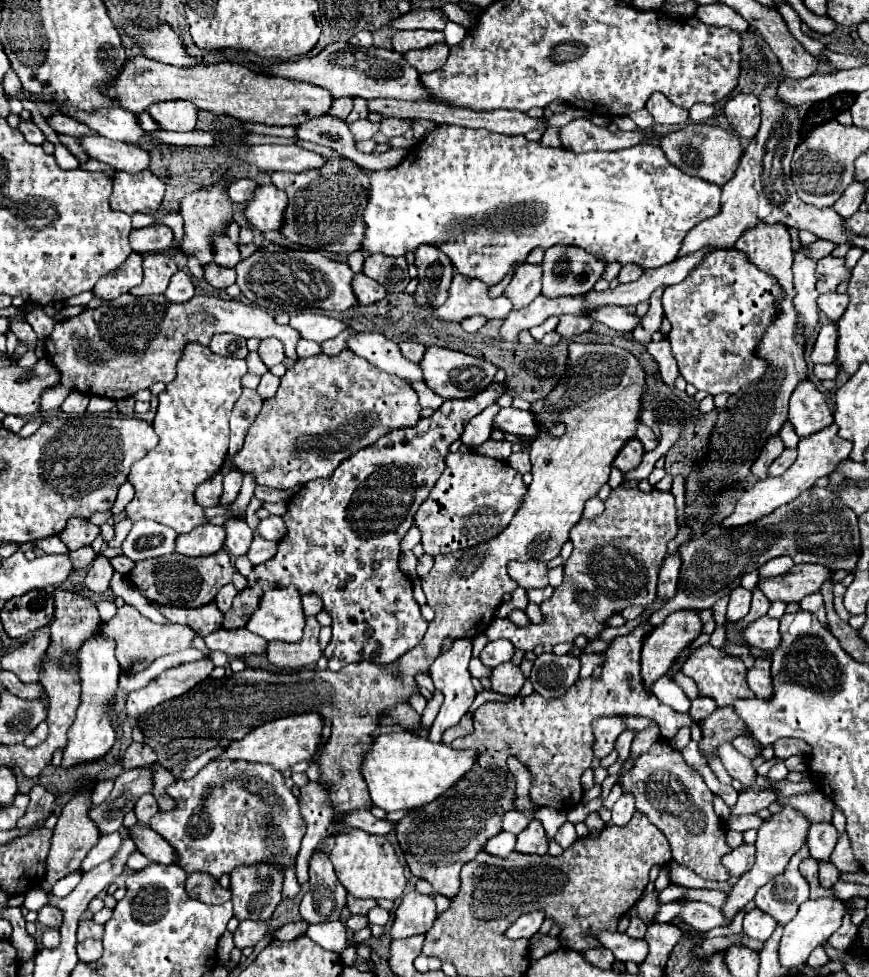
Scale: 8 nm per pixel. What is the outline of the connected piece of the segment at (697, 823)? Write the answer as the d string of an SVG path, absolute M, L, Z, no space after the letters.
M657 740L645 754L635 758L633 768L625 776L621 776L619 786L623 792L629 792L635 796L637 810L643 812L649 818L649 822L653 822L667 836L671 852L673 852L673 860L677 864L691 868L695 874L707 880L729 880L731 878L731 874L721 866L721 858L731 848L725 840L725 826L713 810L713 792L707 788L703 776L683 760L681 752L675 752L665 740Z

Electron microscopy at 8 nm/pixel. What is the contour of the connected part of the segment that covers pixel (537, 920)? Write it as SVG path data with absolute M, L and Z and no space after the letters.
M535 910L535 912L521 914L521 916L511 924L511 928L505 932L505 936L511 938L511 940L517 940L517 938L531 938L533 934L539 932L543 920L545 920L543 910Z

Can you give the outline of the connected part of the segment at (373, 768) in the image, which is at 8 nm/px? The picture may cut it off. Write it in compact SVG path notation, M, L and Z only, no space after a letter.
M401 730L393 734L381 734L373 740L371 750L363 756L361 774L367 782L373 806L391 810L419 808L439 794L449 790L471 766L475 764L473 750L453 750L447 744L433 744L413 732Z

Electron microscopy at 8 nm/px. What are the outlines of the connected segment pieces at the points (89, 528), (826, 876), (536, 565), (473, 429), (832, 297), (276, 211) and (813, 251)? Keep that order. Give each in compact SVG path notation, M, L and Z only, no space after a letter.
M77 518L77 520L69 520L65 530L59 534L59 538L69 550L79 550L83 546L91 545L99 533L98 526L91 524L85 518Z
M819 864L819 878L821 884L835 884L839 880L841 872L833 864Z
M511 562L507 566L509 576L521 586L521 588L545 588L547 586L547 562Z
M491 404L487 406L481 414L477 414L473 420L469 420L465 424L465 430L461 434L461 442L467 446L467 448L477 448L481 446L485 440L489 440L489 434L491 434L491 422L493 422L493 416L497 416L495 412L499 412L499 406L497 404Z
M839 292L821 294L821 296L817 298L817 304L819 304L819 310L821 310L829 320L837 322L837 320L843 316L847 304L849 304L849 296L847 296L847 294L839 294Z
M259 184L251 202L245 204L245 220L261 230L279 230L283 224L283 210L287 206L287 194L273 184Z
M817 240L817 242L809 244L805 250L809 250L811 258L821 260L823 256L827 256L827 254L831 254L831 252L835 250L835 244L831 244L831 242L827 242L827 240Z

